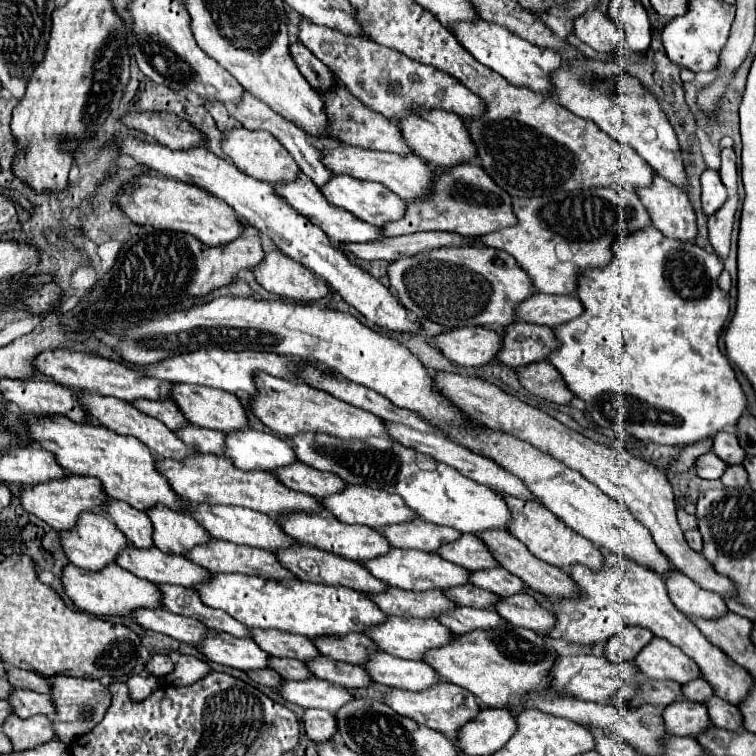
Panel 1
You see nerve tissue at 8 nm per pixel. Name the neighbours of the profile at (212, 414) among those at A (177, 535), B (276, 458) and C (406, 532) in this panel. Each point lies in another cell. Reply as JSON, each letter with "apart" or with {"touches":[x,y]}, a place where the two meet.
{"A":"apart","B":{"touches":[236,431]},"C":"apart"}

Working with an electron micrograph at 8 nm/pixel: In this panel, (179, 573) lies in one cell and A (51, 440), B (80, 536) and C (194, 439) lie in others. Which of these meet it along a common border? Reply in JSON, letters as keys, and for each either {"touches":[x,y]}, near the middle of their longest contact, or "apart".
{"A":"apart","B":{"touches":[121,552]},"C":"apart"}

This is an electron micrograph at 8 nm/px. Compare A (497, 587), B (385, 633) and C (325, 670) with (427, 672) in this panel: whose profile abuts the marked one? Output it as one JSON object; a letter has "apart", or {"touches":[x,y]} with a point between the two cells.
{"A":"apart","B":{"touches":[402,658]},"C":{"touches":[369,674]}}

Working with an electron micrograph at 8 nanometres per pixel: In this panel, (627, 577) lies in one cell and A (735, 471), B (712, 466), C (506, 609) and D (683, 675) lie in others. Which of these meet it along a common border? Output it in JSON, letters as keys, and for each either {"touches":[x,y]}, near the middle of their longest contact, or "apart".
{"A":"apart","B":"apart","C":{"touches":[555,619]},"D":{"touches":[682,652]}}

